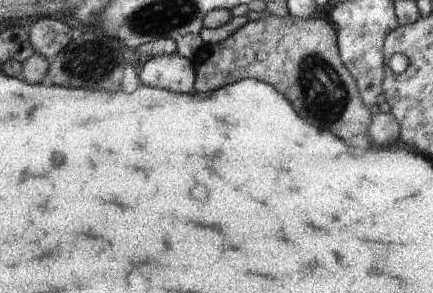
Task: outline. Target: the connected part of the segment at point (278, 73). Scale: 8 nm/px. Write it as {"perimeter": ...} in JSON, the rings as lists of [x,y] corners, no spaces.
{"perimeter":[[[269,15],[257,21],[248,21],[229,38],[214,46],[204,46],[196,55],[193,67],[195,68],[194,93],[213,91],[245,78],[266,82],[288,99],[294,110],[300,114],[300,118],[304,118],[308,124],[312,124],[318,130],[332,132],[334,136],[344,141],[358,134],[366,134],[372,122],[372,114],[369,108],[364,106],[352,74],[342,64],[335,26],[326,18],[323,20],[312,16],[302,20],[292,15],[284,17]]]}

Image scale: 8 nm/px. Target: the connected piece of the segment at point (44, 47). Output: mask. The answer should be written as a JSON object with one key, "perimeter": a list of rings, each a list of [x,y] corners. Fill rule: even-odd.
{"perimeter":[[[40,16],[27,30],[32,48],[50,63],[76,35],[68,24],[47,16]]]}

